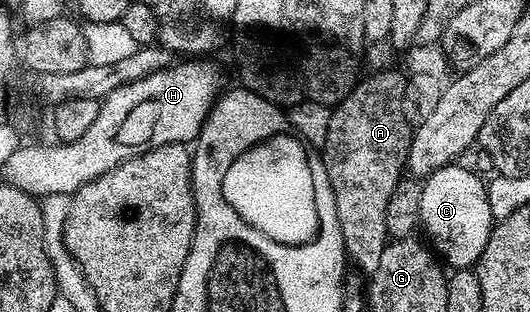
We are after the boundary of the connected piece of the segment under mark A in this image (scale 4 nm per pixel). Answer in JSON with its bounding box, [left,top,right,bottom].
[322,69,414,275]

